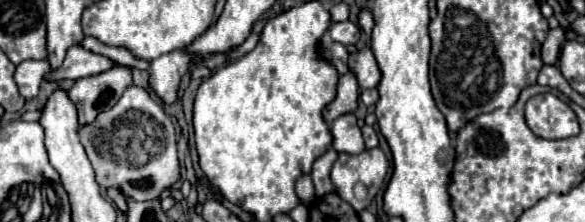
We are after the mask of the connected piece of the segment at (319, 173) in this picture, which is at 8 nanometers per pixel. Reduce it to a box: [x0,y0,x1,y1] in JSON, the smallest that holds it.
[311,147,337,197]

